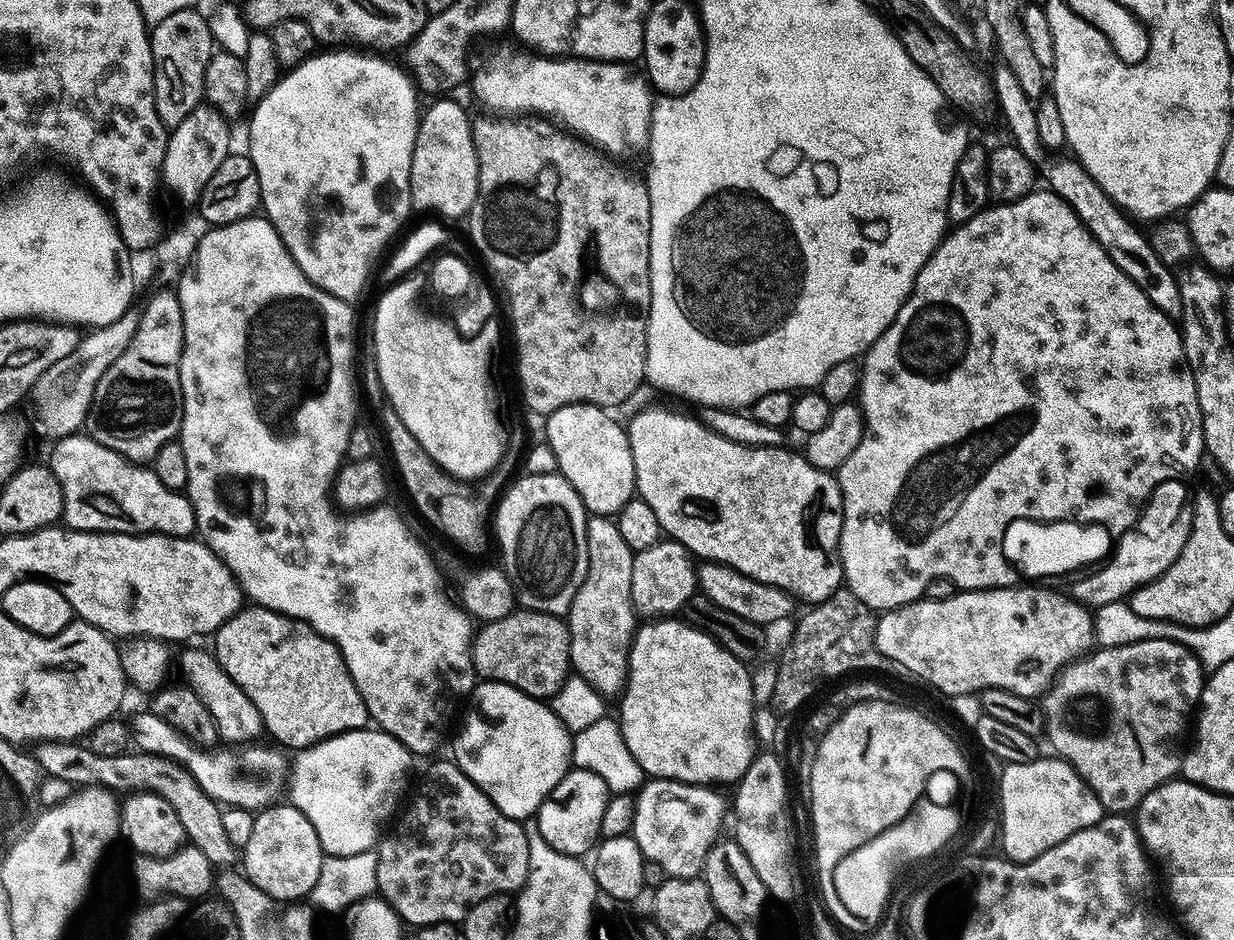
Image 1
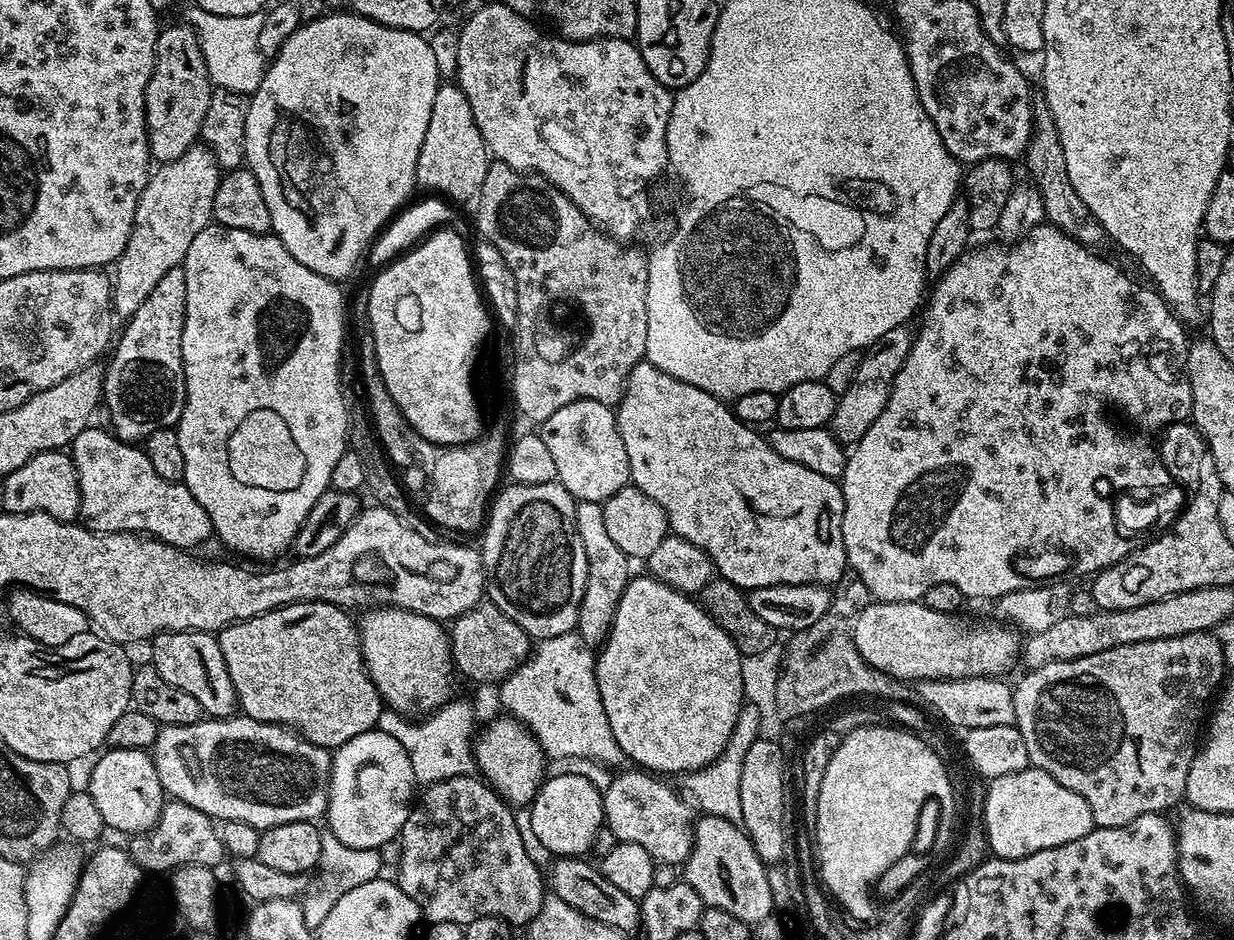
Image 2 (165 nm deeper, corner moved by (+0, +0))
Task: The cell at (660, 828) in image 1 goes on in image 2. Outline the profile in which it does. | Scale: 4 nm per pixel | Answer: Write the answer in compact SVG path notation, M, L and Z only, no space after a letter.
M627 770L621 771L619 774L613 775L612 781L608 789L602 792L604 798L604 824L608 827L611 832L616 836L617 841L626 844L637 844L642 846L642 850L646 850L652 855L653 861L660 861L662 863L672 863L677 866L683 865L684 861L687 860L689 850L692 849L692 830L694 827L694 812L688 808L686 802L682 800L678 793L676 793L673 785L666 782L663 784L663 779L657 778L655 775L649 774L644 770Z

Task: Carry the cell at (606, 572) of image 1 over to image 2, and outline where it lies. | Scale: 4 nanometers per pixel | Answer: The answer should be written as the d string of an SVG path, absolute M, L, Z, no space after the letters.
M585 500L579 501L576 506L576 525L578 526L578 538L582 538L582 550L586 550L588 573L575 631L588 646L599 646L603 644L608 634L608 625L611 624L612 615L616 612L616 603L620 600L620 594L628 585L630 557L622 554L622 550L618 550L618 545L610 539L610 533L606 531L606 520L601 505Z

